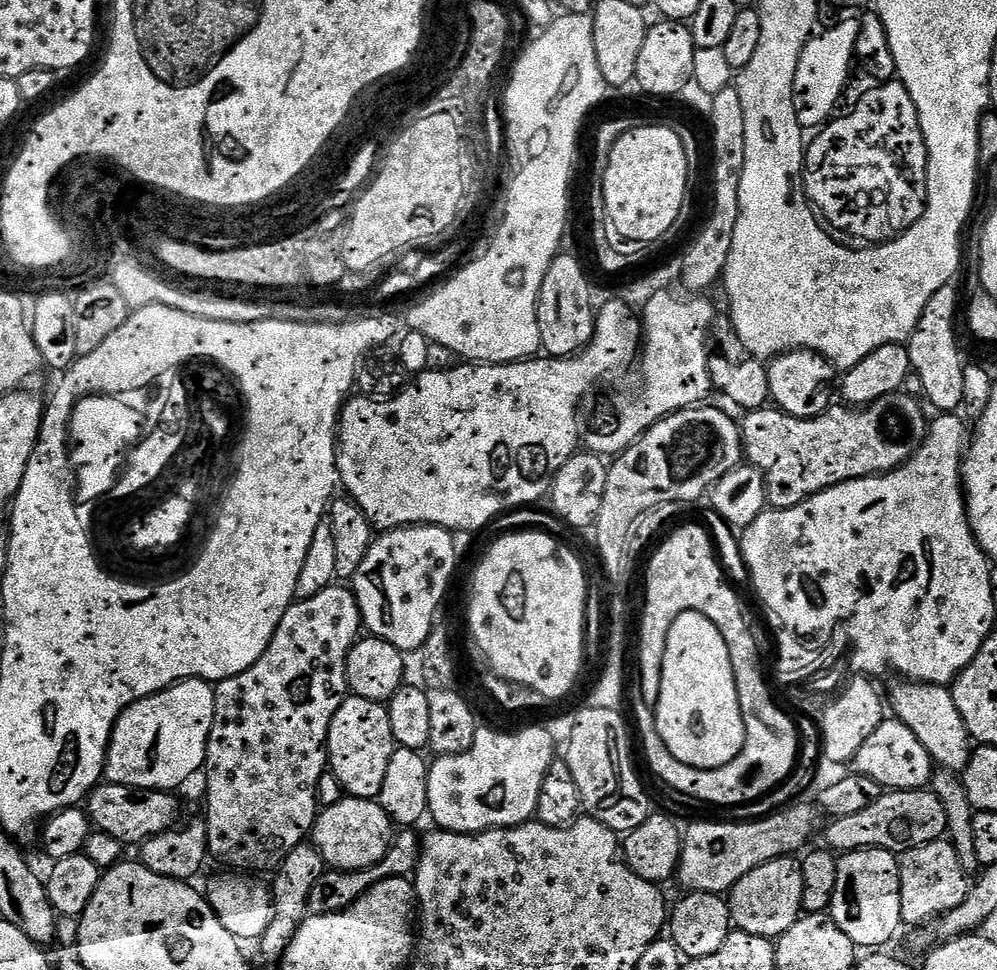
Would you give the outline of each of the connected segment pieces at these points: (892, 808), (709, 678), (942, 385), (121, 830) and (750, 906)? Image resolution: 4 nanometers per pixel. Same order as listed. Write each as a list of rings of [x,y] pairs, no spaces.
[[[915,788],[905,792],[888,790],[878,798],[878,802],[874,802],[874,806],[861,810],[858,814],[850,814],[847,818],[835,818],[831,823],[832,825],[824,834],[824,840],[829,844],[825,845],[833,853],[856,852],[860,848],[881,848],[887,852],[903,854],[918,846],[926,846],[945,835],[944,831],[948,828],[948,808],[932,793],[932,790],[923,788]]]
[[[683,612],[674,626],[670,626],[670,634],[666,638],[666,654],[662,658],[660,697],[655,700],[654,708],[654,722],[658,726],[658,734],[662,734],[662,742],[666,742],[666,750],[670,750],[678,762],[686,762],[686,766],[721,768],[731,763],[743,750],[746,726],[738,702],[734,666],[726,638],[718,626],[710,622],[710,618],[697,612]]]
[[[952,286],[943,288],[938,290],[938,294],[934,294],[934,298],[930,298],[918,326],[913,330],[906,344],[915,379],[920,379],[920,384],[924,387],[923,399],[929,405],[932,403],[937,408],[935,411],[940,414],[955,413],[956,407],[960,408],[964,404],[963,372],[966,360],[960,357],[960,348],[956,345],[956,292],[954,289],[955,287]]]
[[[101,782],[92,789],[86,801],[86,811],[99,831],[118,838],[125,846],[139,846],[152,836],[171,832],[177,827],[180,804],[168,790],[127,788],[121,784]]]
[[[780,856],[746,874],[727,893],[733,925],[739,931],[755,936],[779,938],[799,920],[804,907],[804,883],[801,861],[792,856]]]

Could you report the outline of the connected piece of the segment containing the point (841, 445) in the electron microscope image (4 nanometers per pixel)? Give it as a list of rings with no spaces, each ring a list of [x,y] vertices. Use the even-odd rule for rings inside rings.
[[[901,390],[855,410],[848,406],[832,408],[812,419],[791,416],[776,406],[749,411],[745,415],[748,417],[742,420],[744,455],[747,463],[764,475],[764,483],[768,486],[768,504],[773,509],[793,508],[828,488],[867,476],[883,476],[903,466],[924,445],[930,427],[929,417],[924,417],[925,405],[906,393]]]

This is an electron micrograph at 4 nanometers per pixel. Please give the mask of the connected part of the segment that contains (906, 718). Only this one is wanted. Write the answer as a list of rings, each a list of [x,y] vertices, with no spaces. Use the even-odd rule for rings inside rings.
[[[896,682],[890,696],[890,708],[895,719],[902,721],[931,754],[933,761],[957,774],[963,773],[972,759],[974,751],[966,730],[966,722],[962,722],[962,714],[958,714],[958,706],[954,706],[954,698],[947,687],[938,684],[917,684],[915,682]]]

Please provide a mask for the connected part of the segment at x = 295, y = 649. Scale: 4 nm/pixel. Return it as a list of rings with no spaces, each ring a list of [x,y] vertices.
[[[333,586],[314,594],[314,598],[296,600],[288,609],[270,642],[270,646],[242,674],[238,674],[229,680],[221,680],[215,685],[216,705],[214,706],[214,722],[210,730],[210,738],[206,746],[206,773],[208,772],[208,850],[213,857],[217,856],[224,864],[229,864],[229,869],[239,870],[244,874],[264,874],[260,872],[275,873],[280,864],[294,850],[294,846],[305,843],[310,833],[316,827],[318,815],[318,801],[316,791],[318,782],[328,767],[328,735],[330,734],[330,722],[334,722],[334,714],[338,714],[338,706],[349,695],[348,686],[348,655],[350,650],[362,636],[362,621],[360,607],[356,601],[356,593],[351,587]]]

